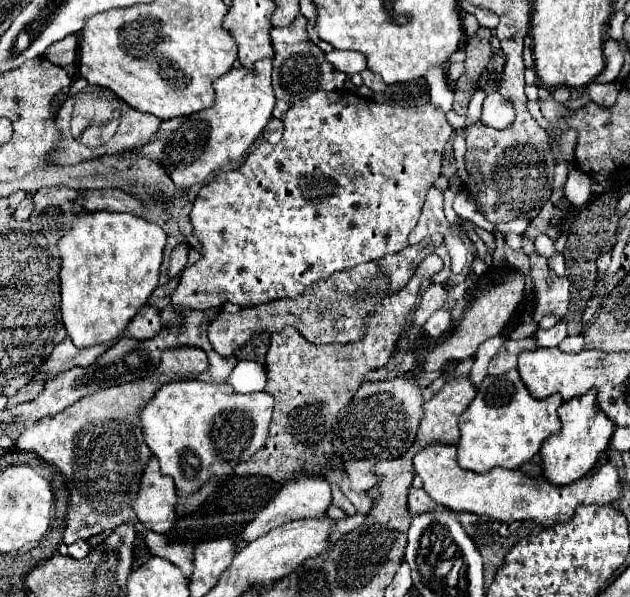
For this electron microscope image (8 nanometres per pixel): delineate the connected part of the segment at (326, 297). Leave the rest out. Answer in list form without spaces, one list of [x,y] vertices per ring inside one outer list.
[[[439,233],[423,234],[419,243],[408,244],[405,250],[385,256],[377,262],[367,262],[367,264],[331,274],[325,282],[309,286],[309,290],[305,290],[305,294],[299,294],[297,298],[285,298],[285,300],[267,302],[253,308],[241,308],[237,314],[219,312],[217,318],[209,324],[209,340],[213,344],[213,350],[219,352],[221,356],[231,356],[253,334],[275,332],[287,324],[295,326],[313,344],[357,342],[363,336],[365,314],[373,312],[373,306],[381,302],[385,296],[401,290],[409,282],[409,278],[413,276],[421,260],[427,254],[435,252],[441,243],[442,236]]]

